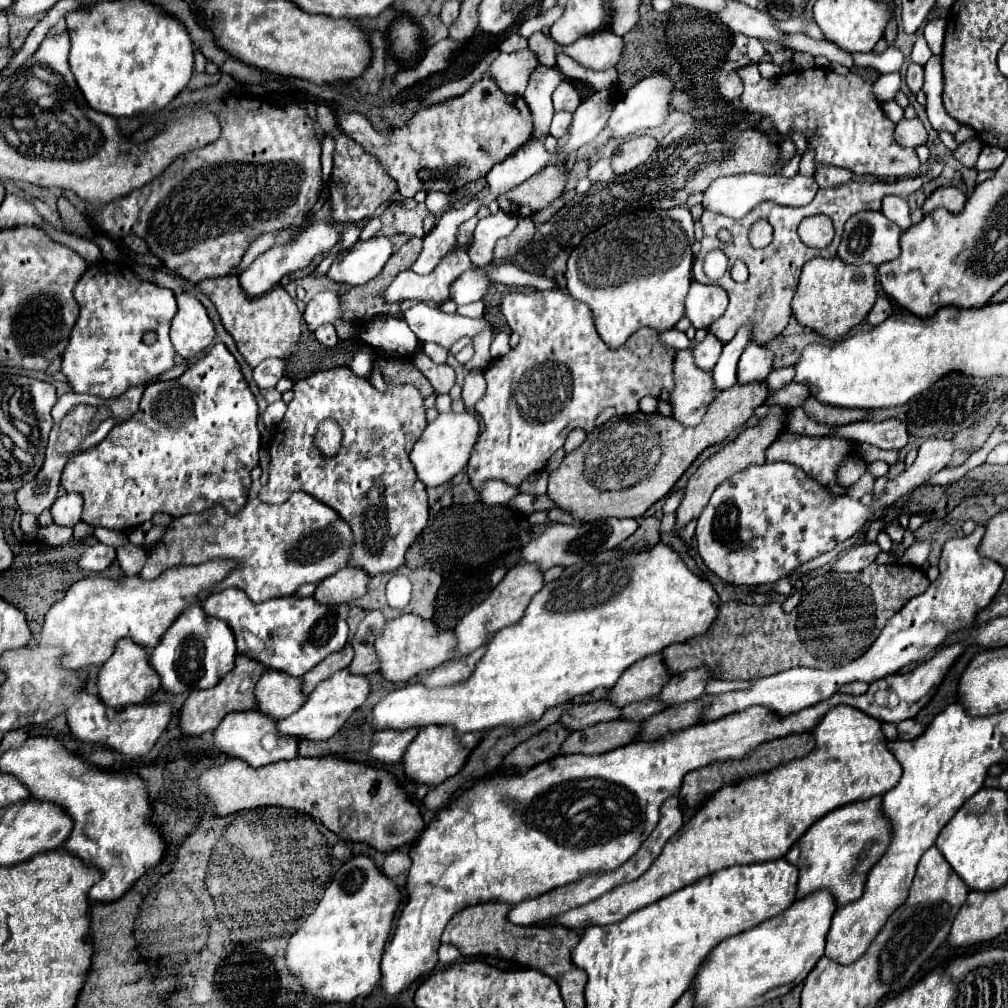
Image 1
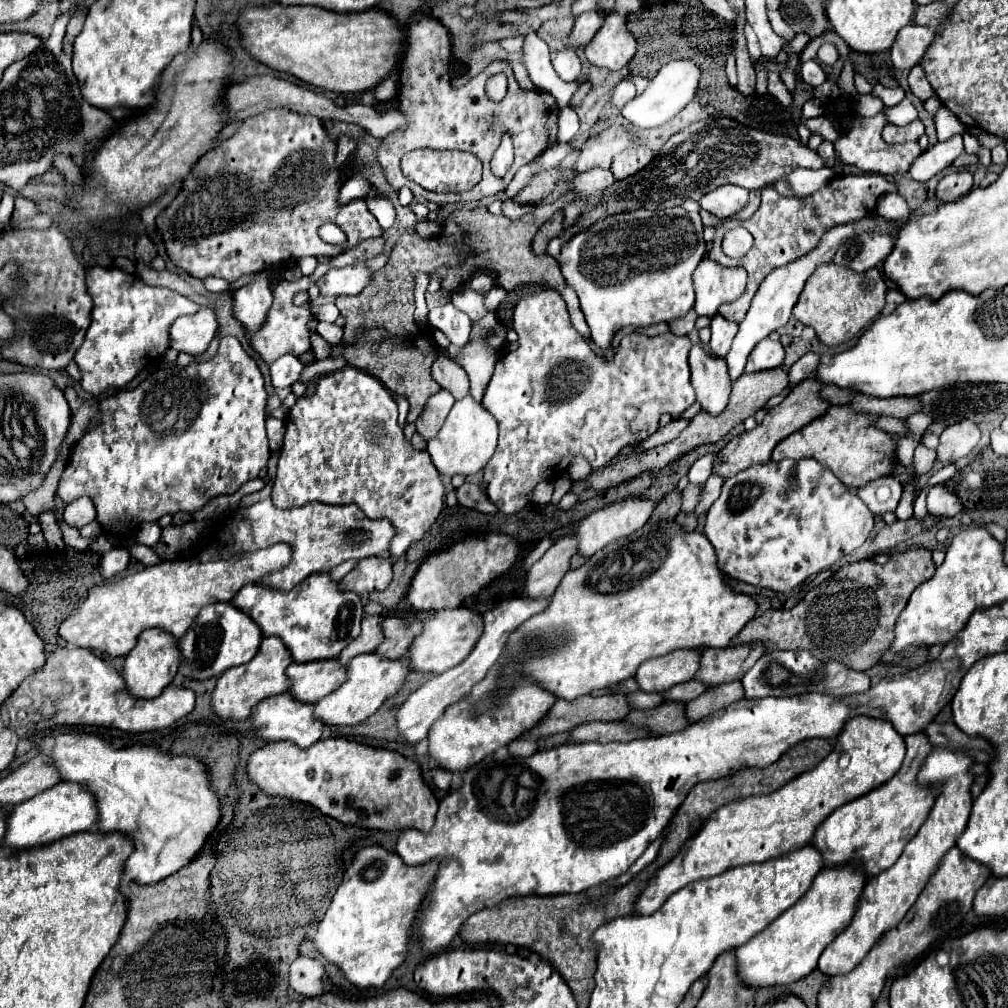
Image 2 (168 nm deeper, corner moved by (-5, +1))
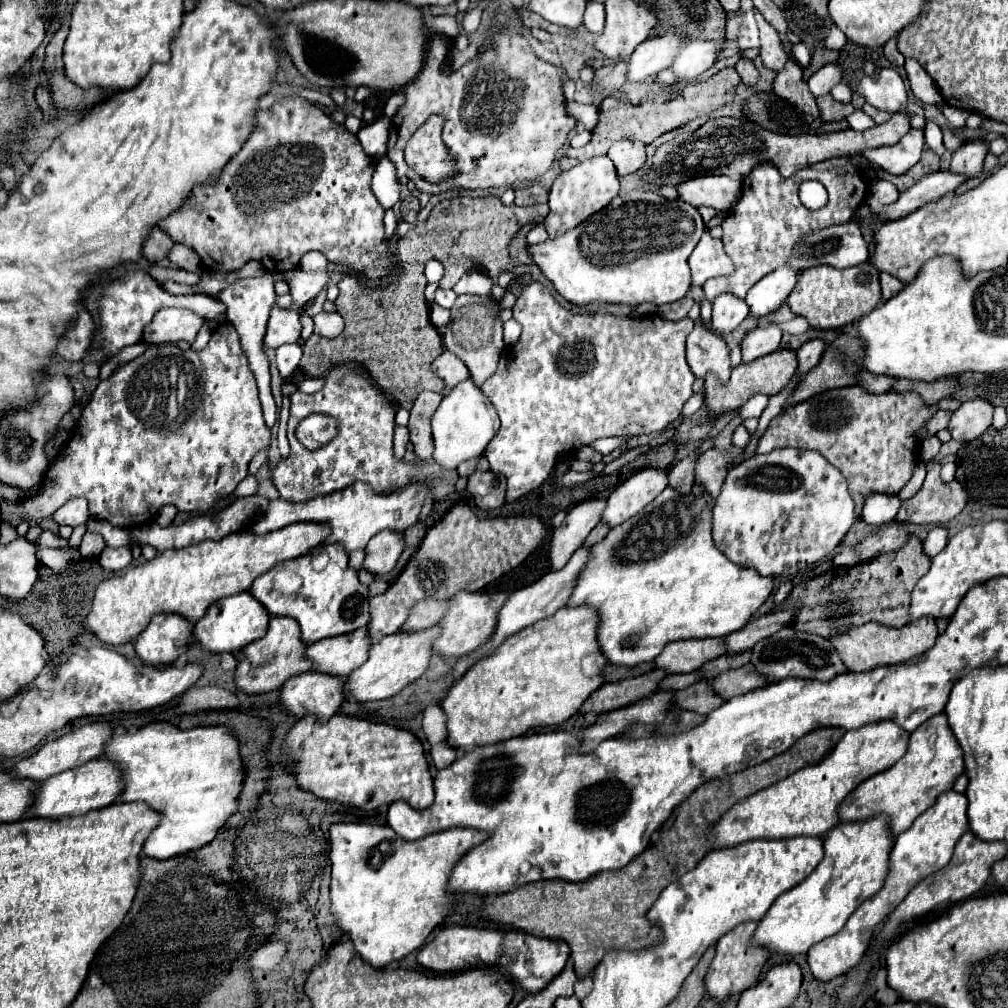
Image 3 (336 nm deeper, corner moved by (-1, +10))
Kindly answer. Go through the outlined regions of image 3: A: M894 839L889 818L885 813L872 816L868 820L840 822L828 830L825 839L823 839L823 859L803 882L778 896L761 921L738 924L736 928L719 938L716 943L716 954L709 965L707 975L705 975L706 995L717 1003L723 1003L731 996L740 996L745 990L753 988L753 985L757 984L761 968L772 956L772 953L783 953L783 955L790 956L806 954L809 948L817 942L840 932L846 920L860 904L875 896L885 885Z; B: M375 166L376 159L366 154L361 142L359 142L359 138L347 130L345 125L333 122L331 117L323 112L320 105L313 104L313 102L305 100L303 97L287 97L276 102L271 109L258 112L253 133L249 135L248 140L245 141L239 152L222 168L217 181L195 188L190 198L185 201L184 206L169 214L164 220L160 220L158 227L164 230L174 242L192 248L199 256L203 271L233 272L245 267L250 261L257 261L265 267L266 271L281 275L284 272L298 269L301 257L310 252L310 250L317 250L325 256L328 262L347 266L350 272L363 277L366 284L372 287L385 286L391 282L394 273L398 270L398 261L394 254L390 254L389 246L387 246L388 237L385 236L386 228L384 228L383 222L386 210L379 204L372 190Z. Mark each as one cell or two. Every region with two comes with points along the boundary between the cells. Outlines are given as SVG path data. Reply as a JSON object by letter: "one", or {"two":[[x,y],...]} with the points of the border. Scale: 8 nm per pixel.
{"A":{"two":[[758,921],[751,941],[755,945],[765,947],[772,952]]},"B":"one"}

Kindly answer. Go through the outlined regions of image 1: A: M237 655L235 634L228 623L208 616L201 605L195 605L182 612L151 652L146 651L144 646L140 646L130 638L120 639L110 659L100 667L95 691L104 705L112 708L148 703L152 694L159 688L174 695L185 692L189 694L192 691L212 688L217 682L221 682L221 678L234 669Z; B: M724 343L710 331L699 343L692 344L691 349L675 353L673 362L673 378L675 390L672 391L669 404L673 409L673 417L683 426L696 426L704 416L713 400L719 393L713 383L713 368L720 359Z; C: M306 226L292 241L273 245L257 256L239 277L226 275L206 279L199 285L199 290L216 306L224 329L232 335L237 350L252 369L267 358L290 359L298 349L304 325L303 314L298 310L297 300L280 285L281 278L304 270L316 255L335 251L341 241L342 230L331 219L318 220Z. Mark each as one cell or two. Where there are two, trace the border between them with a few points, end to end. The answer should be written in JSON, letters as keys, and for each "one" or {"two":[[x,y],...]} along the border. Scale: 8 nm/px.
{"A":{"two":[[150,652],[148,654],[148,663],[159,675],[161,687]]},"B":{"two":[[691,349],[693,361],[702,369],[712,371]]},"C":{"two":[[238,277],[237,280],[241,290],[250,297],[259,296],[276,284],[279,285]]}}

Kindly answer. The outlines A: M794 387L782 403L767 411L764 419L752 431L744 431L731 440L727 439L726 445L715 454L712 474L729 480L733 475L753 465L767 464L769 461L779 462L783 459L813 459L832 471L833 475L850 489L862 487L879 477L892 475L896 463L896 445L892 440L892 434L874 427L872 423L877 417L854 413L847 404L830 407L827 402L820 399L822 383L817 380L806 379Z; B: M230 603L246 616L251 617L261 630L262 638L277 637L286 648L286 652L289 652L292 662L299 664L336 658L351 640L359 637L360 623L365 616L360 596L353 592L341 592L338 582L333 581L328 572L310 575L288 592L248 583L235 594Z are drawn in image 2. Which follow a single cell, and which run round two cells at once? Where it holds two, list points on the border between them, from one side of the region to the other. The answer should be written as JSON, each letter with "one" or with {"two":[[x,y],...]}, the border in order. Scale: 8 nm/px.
{"A":{"two":[[830,407],[783,438],[772,449],[772,460]]},"B":"one"}

